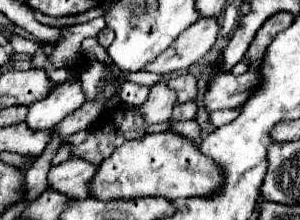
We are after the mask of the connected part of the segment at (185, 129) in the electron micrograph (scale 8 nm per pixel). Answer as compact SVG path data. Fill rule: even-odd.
M192 120L192 122L178 122L178 124L174 124L170 130L172 130L172 132L178 132L178 134L190 138L190 140L198 140L200 134L202 134L202 128L200 128L198 122L194 122L194 120Z

